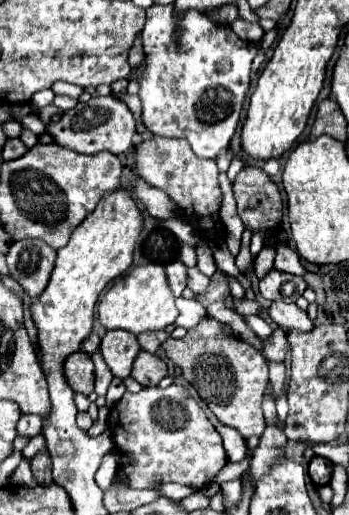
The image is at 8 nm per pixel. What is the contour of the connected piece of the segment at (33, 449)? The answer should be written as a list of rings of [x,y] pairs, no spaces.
[[[43,434],[32,437],[30,443],[28,443],[28,451],[30,451],[30,453],[24,453],[24,457],[26,457],[26,459],[32,459],[32,457],[34,457],[40,449],[44,449],[44,447],[46,447],[46,441]]]

